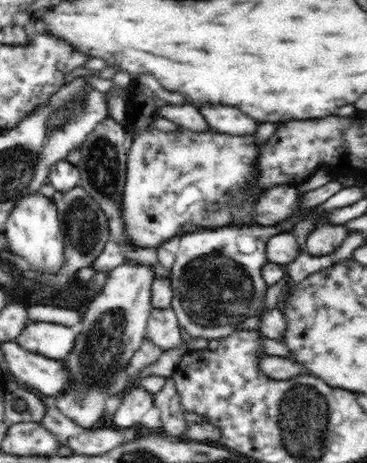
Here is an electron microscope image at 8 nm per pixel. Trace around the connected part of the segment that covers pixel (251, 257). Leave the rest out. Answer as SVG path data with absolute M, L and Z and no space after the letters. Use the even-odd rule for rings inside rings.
M227 226L211 231L194 231L181 234L175 261L169 271L174 310L181 330L190 335L191 339L217 339L231 335L242 327L250 317L256 317L263 310L263 299L268 285L261 271L268 261L266 243L280 229L274 226Z

